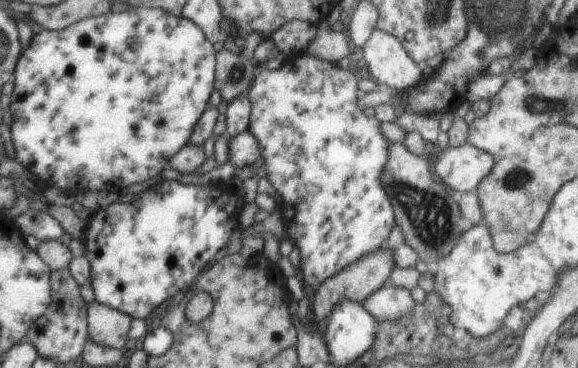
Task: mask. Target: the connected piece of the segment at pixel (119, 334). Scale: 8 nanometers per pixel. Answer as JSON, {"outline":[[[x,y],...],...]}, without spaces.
{"outline":[[[98,300],[87,303],[87,333],[100,346],[124,350],[132,317]]]}

